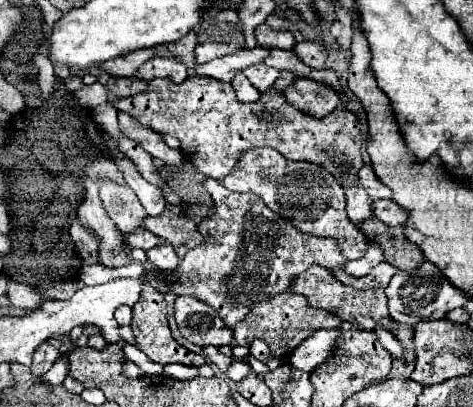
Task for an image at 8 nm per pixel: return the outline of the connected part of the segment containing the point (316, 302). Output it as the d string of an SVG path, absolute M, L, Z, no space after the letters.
M312 265L310 269L306 269L302 275L298 275L294 279L290 291L304 295L308 299L310 307L328 311L328 313L340 317L342 321L358 323L364 331L374 331L376 325L384 325L384 329L388 329L394 337L398 337L400 343L410 343L414 339L414 327L404 327L404 325L400 325L400 323L390 319L388 307L386 307L386 295L384 295L382 289L376 289L376 291L354 291L352 287L344 285L342 281L338 281L328 269L324 269L320 265Z

